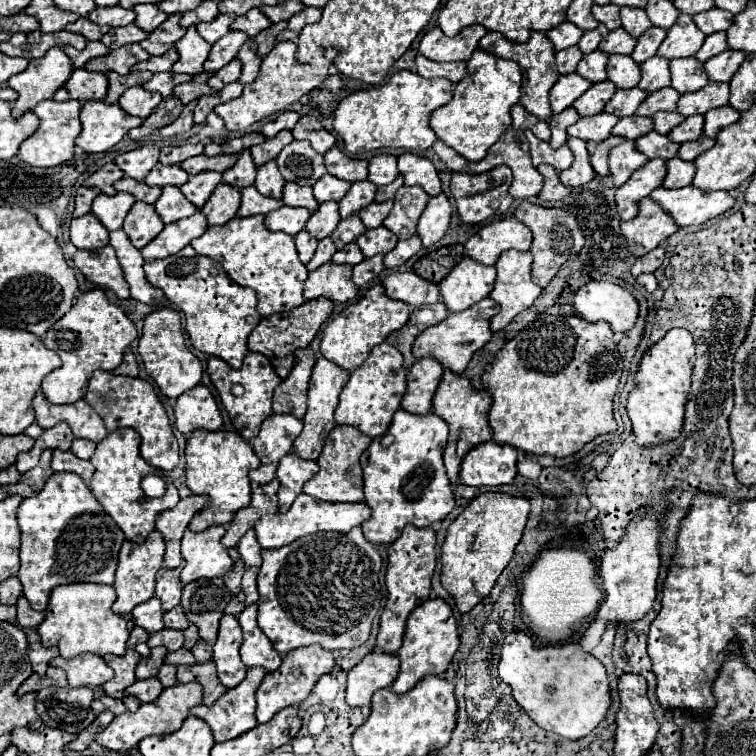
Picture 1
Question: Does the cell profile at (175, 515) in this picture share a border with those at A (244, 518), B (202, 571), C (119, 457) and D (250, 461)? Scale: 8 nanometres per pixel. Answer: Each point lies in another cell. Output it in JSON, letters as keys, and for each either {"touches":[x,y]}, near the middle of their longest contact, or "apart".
{"A":"apart","B":{"touches":[180,543]},"C":{"touches":[162,512]},"D":{"touches":[201,508]}}

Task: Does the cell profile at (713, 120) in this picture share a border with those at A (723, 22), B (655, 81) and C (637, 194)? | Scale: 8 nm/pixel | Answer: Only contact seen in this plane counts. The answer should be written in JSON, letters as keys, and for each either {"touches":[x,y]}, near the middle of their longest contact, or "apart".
{"A":"apart","B":"apart","C":"apart"}

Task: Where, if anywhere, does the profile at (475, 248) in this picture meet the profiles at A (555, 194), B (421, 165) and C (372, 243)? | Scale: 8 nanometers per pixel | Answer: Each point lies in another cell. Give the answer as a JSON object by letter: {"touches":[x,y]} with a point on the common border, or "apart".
{"A":"apart","B":"apart","C":"apart"}

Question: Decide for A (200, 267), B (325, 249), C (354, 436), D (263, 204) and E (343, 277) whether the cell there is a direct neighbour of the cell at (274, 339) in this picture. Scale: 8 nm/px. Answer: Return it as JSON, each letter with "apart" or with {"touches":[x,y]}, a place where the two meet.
{"A":{"touches":[250,333]},"B":"apart","C":"apart","D":"apart","E":{"touches":[322,297]}}

